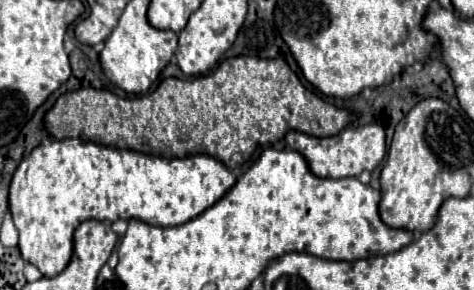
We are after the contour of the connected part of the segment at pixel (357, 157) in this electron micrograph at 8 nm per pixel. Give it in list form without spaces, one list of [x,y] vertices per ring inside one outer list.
[[[365,125],[365,127],[355,127],[355,129],[343,129],[335,137],[325,137],[317,139],[299,131],[289,131],[285,137],[287,145],[293,151],[299,151],[305,161],[309,163],[309,169],[317,177],[359,177],[363,171],[373,171],[385,157],[387,143],[385,143],[385,131],[381,125]]]

